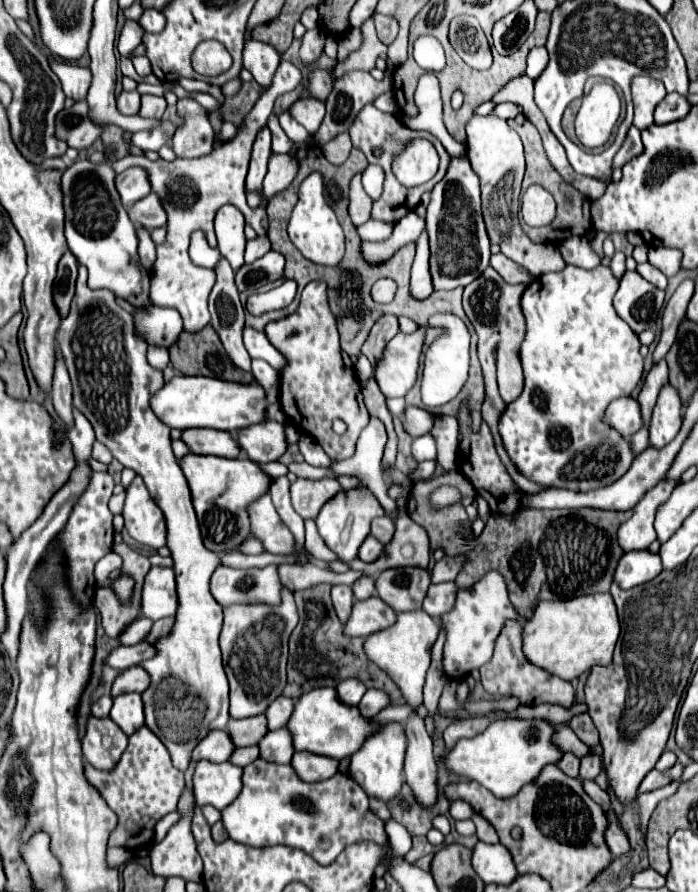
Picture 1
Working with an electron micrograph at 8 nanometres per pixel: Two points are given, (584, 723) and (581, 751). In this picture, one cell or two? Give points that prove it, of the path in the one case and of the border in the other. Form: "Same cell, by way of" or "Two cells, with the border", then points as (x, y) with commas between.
Two cells, with the border (568, 724), (569, 727), (576, 733), (576, 736), (578, 736), (578, 738), (582, 742), (584, 742), (586, 746), (588, 746), (588, 748), (593, 749)

